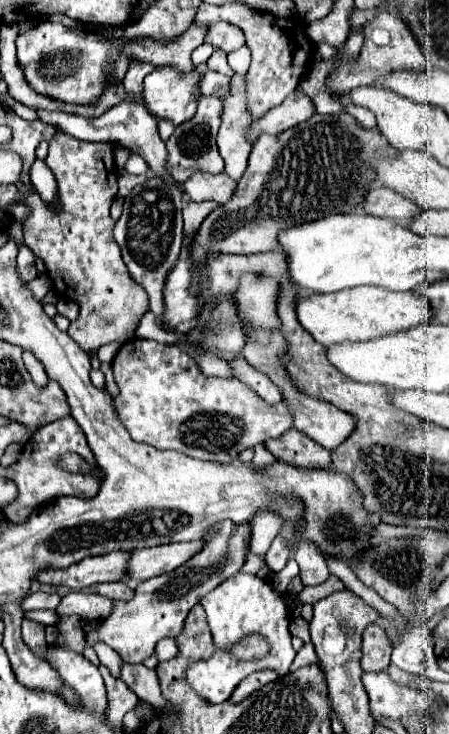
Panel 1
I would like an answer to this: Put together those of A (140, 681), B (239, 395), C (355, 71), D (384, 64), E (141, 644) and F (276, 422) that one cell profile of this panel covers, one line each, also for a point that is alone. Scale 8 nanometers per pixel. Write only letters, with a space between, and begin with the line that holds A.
A
B F
C D
E

